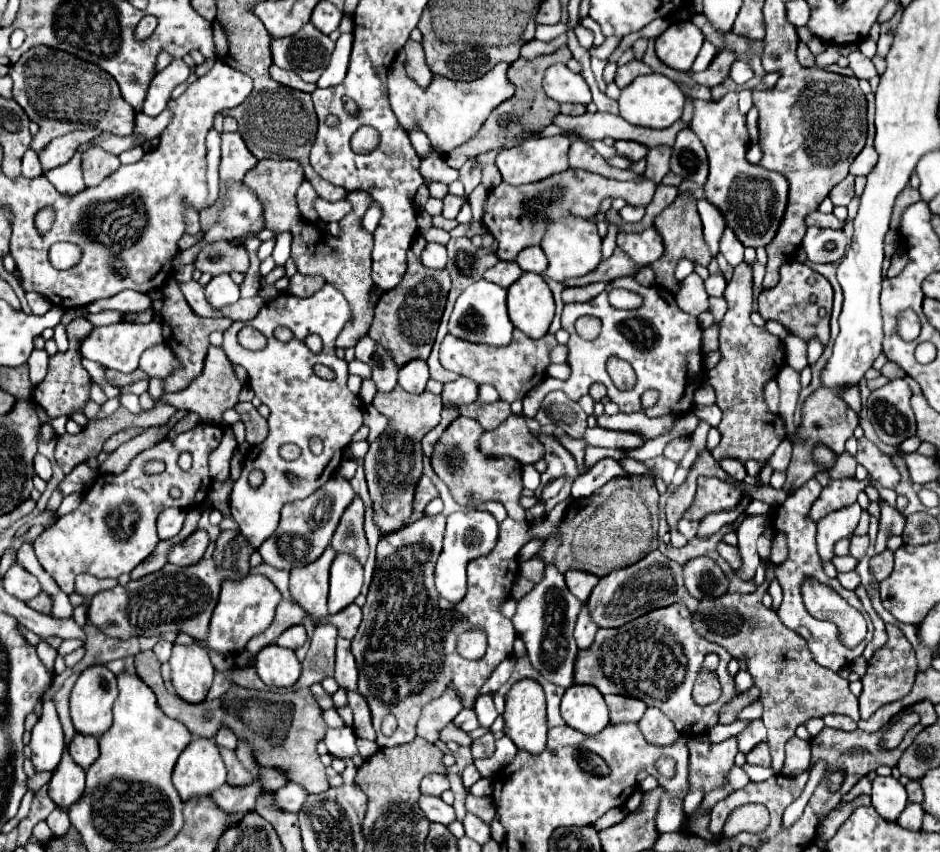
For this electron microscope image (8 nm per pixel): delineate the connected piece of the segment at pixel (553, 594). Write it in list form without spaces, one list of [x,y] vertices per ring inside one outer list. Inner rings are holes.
[[[546,565],[544,579],[536,583],[534,589],[518,601],[516,615],[512,617],[514,629],[526,645],[532,667],[538,669],[548,681],[560,687],[570,687],[574,683],[572,675],[574,675],[574,661],[578,655],[578,647],[574,641],[574,625],[580,607],[582,603],[568,591],[564,575],[556,567]]]

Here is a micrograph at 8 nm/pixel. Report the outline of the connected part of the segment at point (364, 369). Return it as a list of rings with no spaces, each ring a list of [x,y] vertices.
[[[354,360],[348,364],[349,374],[358,375],[362,379],[370,379],[372,377],[372,371],[368,369],[368,365],[358,360]]]

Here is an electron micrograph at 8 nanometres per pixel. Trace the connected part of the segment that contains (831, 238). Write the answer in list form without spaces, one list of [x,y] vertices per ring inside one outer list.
[[[810,227],[802,241],[802,249],[808,261],[812,263],[840,261],[844,257],[844,247],[846,247],[844,231],[834,231],[834,229]]]

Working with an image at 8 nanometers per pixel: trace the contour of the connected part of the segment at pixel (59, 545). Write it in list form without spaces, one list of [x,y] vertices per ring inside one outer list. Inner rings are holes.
[[[198,423],[194,429],[176,435],[176,439],[160,441],[152,449],[142,451],[140,455],[136,455],[132,459],[132,463],[120,475],[104,475],[104,473],[100,473],[96,477],[96,481],[92,483],[92,487],[88,489],[82,505],[76,511],[60,517],[52,527],[44,529],[38,535],[38,539],[34,541],[34,553],[36,553],[38,561],[40,561],[40,565],[44,567],[44,571],[50,573],[50,577],[58,583],[58,587],[66,595],[74,593],[74,579],[80,573],[90,573],[90,575],[94,575],[98,579],[120,577],[122,573],[130,573],[136,565],[140,565],[156,549],[156,545],[160,541],[158,533],[156,533],[156,519],[158,519],[158,515],[164,509],[200,505],[208,497],[208,491],[210,491],[210,485],[212,485],[212,477],[210,477],[209,472],[209,455],[220,445],[222,435],[224,435],[224,427],[220,427],[220,425],[216,427],[214,423]],[[184,451],[192,455],[192,469],[190,471],[182,471],[178,467],[178,463],[176,463],[180,453],[184,453]],[[152,459],[164,461],[166,463],[166,471],[160,473],[160,475],[144,475],[142,467],[144,467],[144,463],[148,463]],[[172,487],[178,487],[182,491],[180,499],[172,499],[170,497],[168,491]]]

